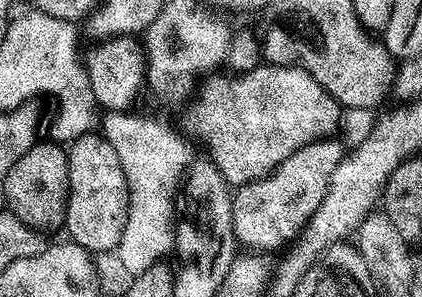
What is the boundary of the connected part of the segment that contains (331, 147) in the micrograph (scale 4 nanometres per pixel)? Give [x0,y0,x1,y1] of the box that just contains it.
[231,138,346,249]

